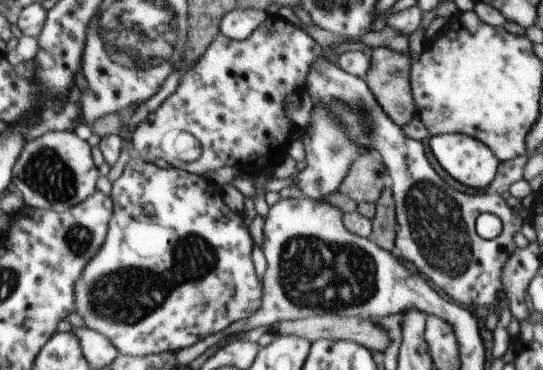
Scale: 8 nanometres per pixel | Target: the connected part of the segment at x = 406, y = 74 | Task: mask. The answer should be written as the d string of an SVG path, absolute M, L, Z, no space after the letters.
M377 46L371 49L369 69L364 77L366 86L370 89L376 102L382 107L389 119L400 128L415 116L415 105L410 88L410 66L408 55L402 55L386 48Z

